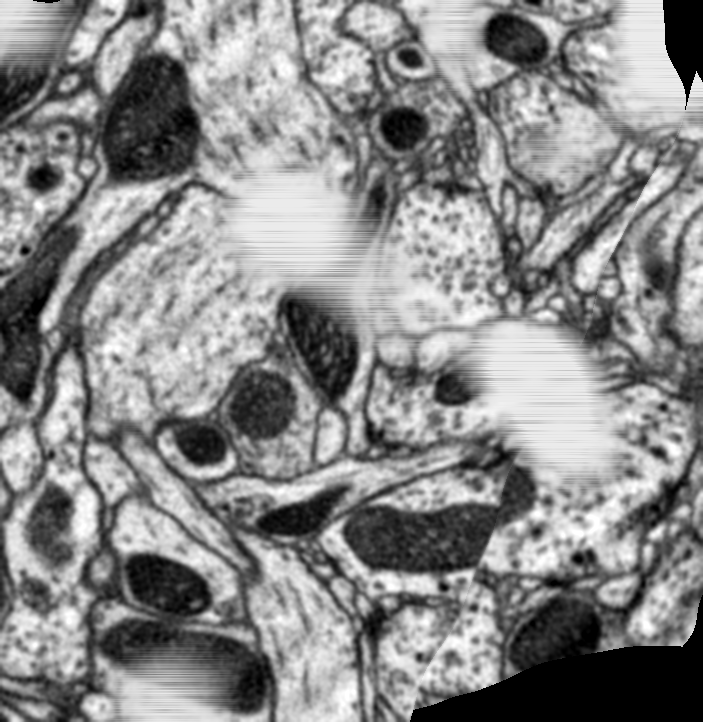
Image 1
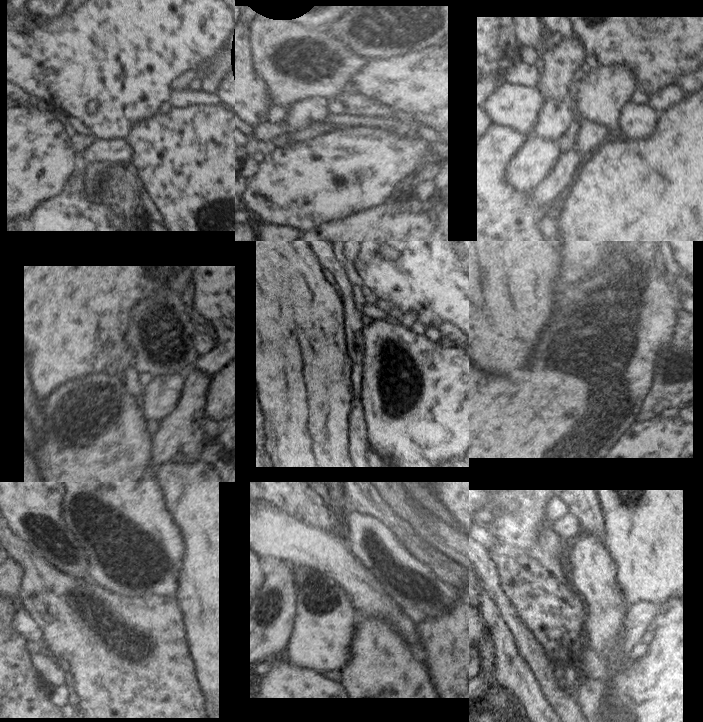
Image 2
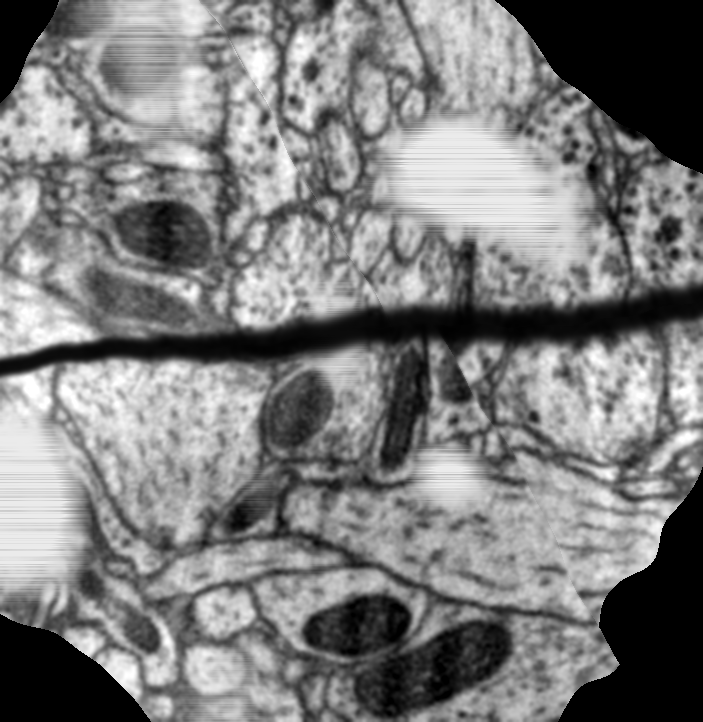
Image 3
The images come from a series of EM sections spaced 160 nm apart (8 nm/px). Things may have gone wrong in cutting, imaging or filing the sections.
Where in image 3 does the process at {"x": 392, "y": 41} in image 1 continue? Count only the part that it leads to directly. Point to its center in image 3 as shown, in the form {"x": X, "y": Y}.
{"x": 11, "y": 213}

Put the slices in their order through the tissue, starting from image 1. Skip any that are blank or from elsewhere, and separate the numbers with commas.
1, 3, 2

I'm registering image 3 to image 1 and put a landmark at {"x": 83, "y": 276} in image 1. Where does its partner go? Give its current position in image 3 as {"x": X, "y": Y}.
{"x": 94, "y": 519}

